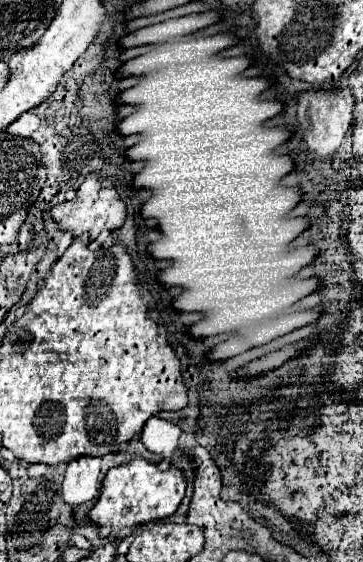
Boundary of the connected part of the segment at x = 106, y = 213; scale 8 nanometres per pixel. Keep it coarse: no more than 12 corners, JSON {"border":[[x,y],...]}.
{"border":[[89,174],[75,200],[51,208],[73,238],[119,230],[125,204],[113,180]]}

